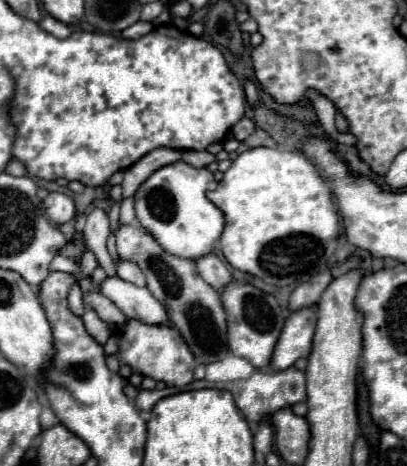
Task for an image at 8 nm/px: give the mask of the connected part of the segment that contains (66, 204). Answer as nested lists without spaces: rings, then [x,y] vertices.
[[[49,193],[49,197],[43,201],[43,207],[47,217],[57,225],[67,223],[75,217],[75,203],[65,193]]]

